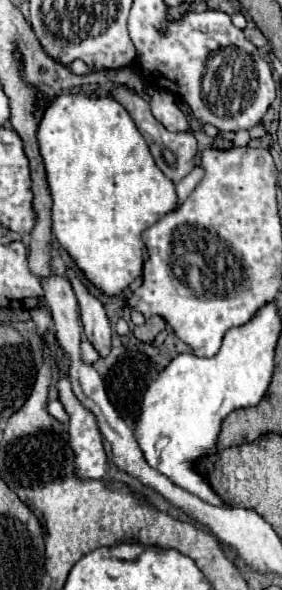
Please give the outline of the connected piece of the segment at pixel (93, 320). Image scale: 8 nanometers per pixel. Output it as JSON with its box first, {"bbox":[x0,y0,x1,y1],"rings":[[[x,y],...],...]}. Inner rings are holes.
{"bbox":[67,267,111,355],"rings":[[[67,267],[67,279],[71,281],[79,301],[81,321],[87,339],[95,345],[99,355],[107,355],[111,349],[111,325],[103,303],[95,295],[91,295],[85,281],[79,277],[79,273],[73,267]]]}

